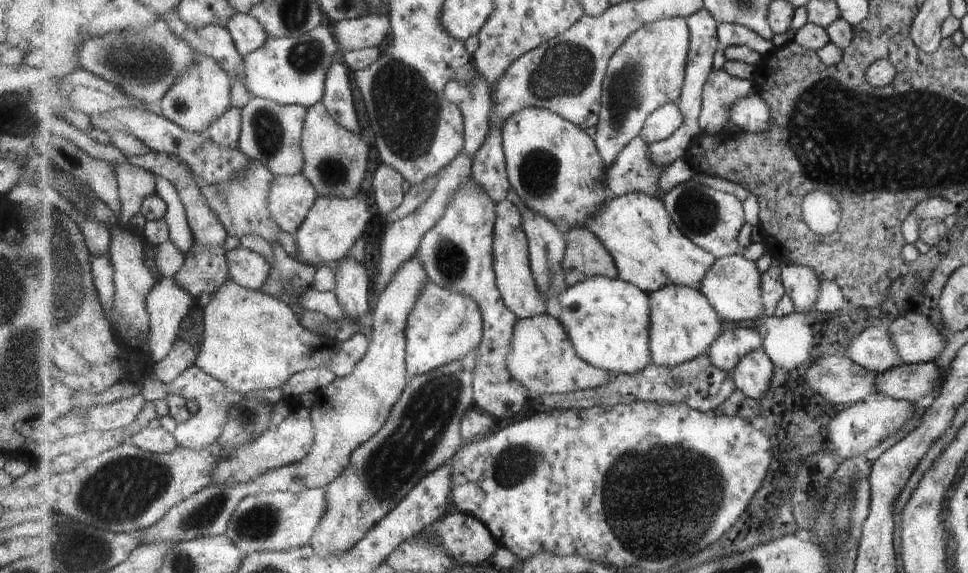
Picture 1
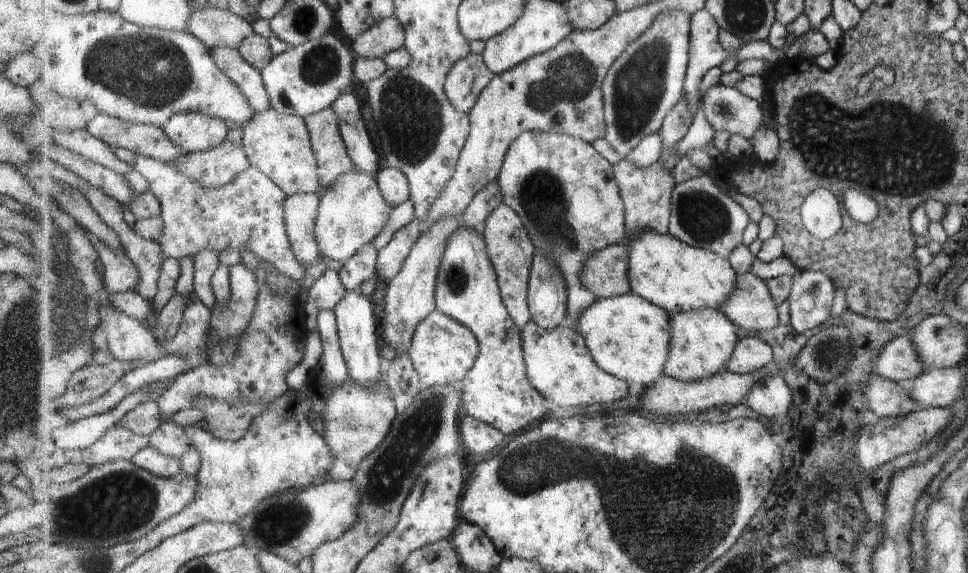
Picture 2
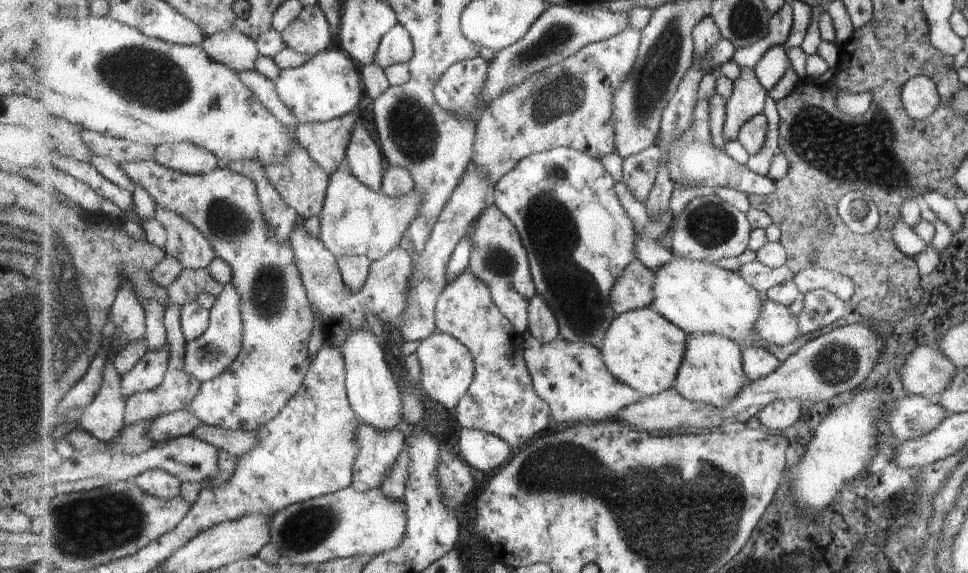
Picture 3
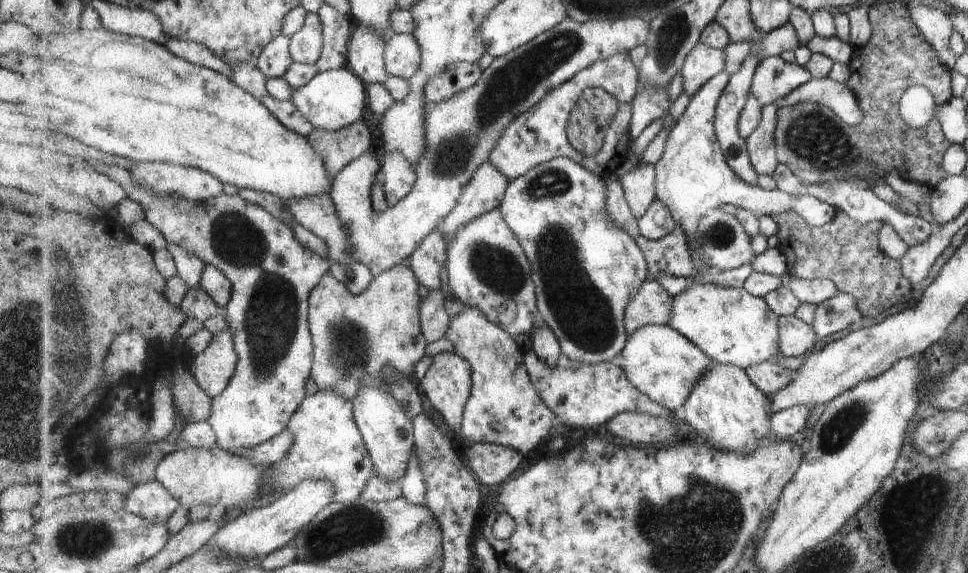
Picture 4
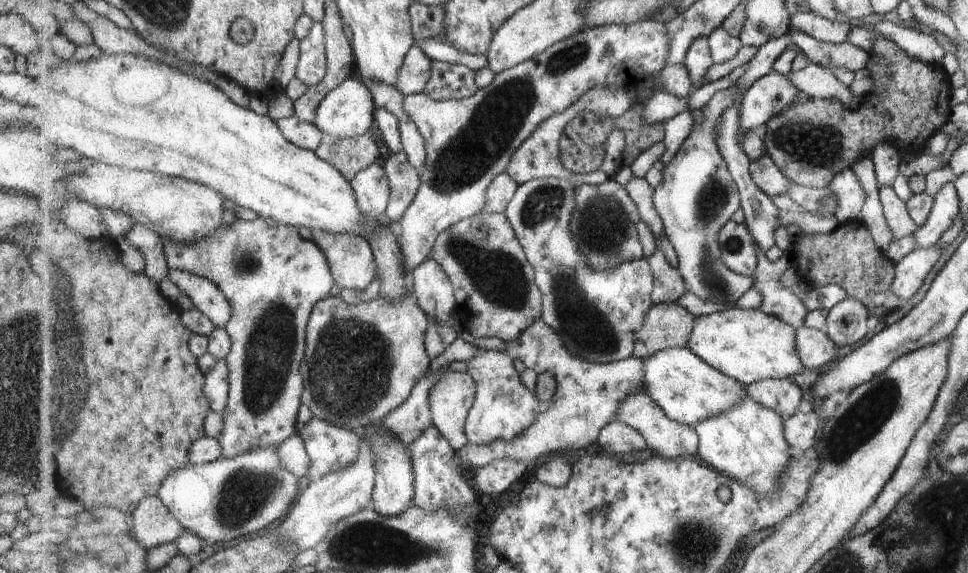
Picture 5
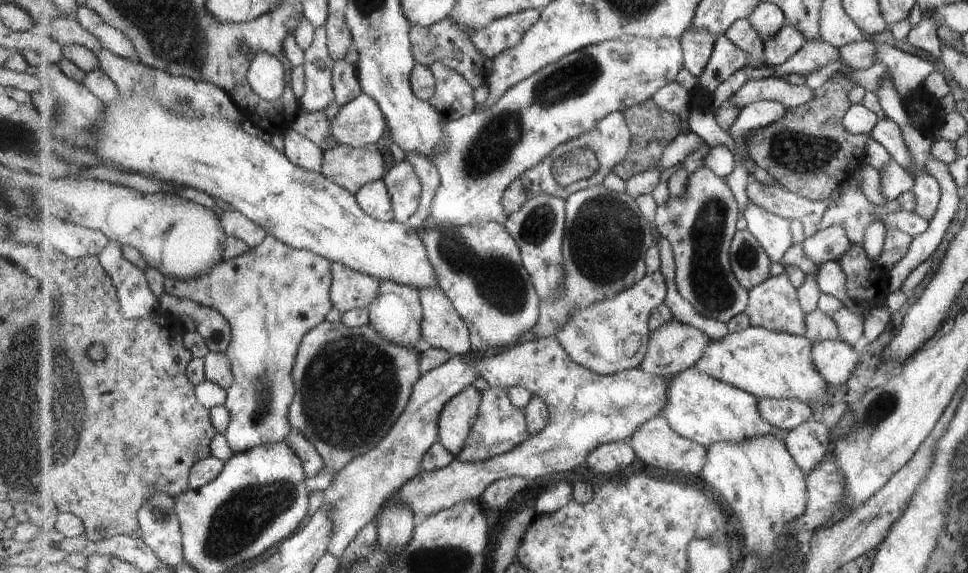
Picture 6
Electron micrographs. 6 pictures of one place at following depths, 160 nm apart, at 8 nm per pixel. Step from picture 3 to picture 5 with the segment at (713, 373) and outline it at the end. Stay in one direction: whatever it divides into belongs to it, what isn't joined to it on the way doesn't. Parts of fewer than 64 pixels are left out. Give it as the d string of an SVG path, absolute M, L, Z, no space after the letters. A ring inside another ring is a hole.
M747 390L744 400L733 410L698 422L694 429L700 436L698 458L703 464L738 479L739 483L747 482L747 486L753 486L759 494L767 494L767 498L777 490L779 478L783 478L787 466L791 465L794 451L784 434L784 418L775 410L755 402Z

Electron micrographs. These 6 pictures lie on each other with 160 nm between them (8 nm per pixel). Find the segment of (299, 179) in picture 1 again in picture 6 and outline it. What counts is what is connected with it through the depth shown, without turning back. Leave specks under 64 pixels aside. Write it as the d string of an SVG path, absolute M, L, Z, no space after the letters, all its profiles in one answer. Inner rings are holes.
M327 321L307 334L294 367L297 393L290 409L290 420L293 432L303 434L313 444L324 462L323 469L307 478L306 484L310 491L324 492L327 488L331 488L335 478L351 462L351 458L367 454L367 450L375 448L387 437L389 430L395 426L410 405L415 384L421 378L422 352L405 344L399 346L387 342L387 338L383 338L373 324L355 329L347 328L342 321L338 323Z

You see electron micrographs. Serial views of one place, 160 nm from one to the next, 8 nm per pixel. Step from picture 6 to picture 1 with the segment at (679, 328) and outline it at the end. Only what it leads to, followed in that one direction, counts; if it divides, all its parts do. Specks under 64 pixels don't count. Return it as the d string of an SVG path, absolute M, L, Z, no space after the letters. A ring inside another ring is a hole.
M578 227L565 232L564 237L567 250L562 267L571 287L591 277L620 278L610 250L589 228Z

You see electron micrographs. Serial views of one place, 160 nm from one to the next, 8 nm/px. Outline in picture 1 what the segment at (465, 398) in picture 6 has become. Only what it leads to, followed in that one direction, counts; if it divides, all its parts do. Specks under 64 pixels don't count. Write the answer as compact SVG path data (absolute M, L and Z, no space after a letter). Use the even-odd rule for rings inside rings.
M428 278L423 294L416 302L415 308L407 323L406 337L408 340L406 367L410 378L430 373L432 370L445 366L450 362L465 358L471 351L475 351L482 343L484 322L480 306L469 295L460 291L444 289Z

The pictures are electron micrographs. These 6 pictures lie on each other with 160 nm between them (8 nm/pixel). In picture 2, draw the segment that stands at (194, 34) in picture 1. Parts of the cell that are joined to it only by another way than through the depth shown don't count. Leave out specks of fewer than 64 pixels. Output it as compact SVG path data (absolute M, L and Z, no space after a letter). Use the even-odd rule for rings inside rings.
M219 46L211 52L218 66L241 88L256 112L272 108L261 71L248 64L239 51L229 46Z

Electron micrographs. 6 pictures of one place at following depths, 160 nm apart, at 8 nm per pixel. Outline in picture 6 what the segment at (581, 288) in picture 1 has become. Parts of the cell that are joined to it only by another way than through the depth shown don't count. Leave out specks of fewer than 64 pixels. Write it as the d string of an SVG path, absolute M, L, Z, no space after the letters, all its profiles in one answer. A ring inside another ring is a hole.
M691 366L673 374L669 378L669 392L667 392L667 407L664 416L674 430L705 446L711 448L717 442L743 442L755 436L777 436L781 430L767 423L759 412L758 399L741 388L731 386L709 374L704 374L697 367Z

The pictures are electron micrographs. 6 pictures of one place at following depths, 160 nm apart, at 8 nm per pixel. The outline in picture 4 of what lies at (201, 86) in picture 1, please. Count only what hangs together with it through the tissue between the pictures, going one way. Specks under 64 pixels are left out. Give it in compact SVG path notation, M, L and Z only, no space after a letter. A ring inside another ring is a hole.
M171 162L139 163L135 178L141 186L149 186L163 196L181 196L191 202L207 202L223 192L223 184L207 174L207 170L195 170L193 166L181 166Z

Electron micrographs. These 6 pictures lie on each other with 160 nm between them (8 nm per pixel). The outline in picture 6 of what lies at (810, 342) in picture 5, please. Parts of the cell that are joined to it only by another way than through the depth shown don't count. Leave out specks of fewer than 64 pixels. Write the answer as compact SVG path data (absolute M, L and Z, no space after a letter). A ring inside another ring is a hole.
M838 340L812 343L811 358L814 359L819 374L831 386L845 386L855 370L855 364L862 358L861 349L854 349Z

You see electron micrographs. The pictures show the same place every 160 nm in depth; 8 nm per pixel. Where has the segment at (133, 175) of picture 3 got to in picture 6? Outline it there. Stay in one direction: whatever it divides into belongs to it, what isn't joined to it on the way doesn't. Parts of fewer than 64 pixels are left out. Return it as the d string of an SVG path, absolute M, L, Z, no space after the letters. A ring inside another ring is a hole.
M267 234L261 244L249 248L243 255L226 262L221 260L217 266L207 270L207 273L199 274L197 278L166 278L166 294L215 308L231 324L232 338L227 346L226 356L231 362L233 386L229 388L226 401L231 422L225 435L235 453L243 453L267 443L286 441L291 434L293 426L290 409L297 393L294 380L295 362L307 334L326 322L333 308L330 298L332 285L331 262L327 258L315 254L313 250L287 246L287 242L282 242L271 234Z

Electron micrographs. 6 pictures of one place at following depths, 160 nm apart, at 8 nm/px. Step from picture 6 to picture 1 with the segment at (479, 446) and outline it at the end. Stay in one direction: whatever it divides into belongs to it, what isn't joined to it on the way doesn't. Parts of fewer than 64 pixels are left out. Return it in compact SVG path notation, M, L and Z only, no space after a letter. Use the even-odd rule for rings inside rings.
M471 179L458 190L448 204L443 218L421 241L415 254L420 258L428 278L444 289L460 291L471 296L480 306L484 322L484 335L479 346L478 361L474 370L475 407L507 423L529 405L529 389L511 374L508 356L512 349L514 328L518 316L503 304L502 294L495 284L493 270L494 224L497 203Z

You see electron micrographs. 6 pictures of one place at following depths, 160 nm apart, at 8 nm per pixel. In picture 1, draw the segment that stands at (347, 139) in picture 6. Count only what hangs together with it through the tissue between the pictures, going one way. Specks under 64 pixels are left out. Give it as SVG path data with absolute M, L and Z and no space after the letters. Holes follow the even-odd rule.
M325 25L301 37L268 37L259 50L244 57L247 88L255 97L285 106L303 105L308 109L324 99L328 70L335 61L342 60L341 55L338 39Z

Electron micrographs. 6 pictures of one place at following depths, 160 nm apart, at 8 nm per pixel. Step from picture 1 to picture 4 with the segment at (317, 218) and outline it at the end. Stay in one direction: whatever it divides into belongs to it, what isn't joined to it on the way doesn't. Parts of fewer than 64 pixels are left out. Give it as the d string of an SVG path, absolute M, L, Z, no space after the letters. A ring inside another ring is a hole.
M567 16L561 24L539 34L518 50L495 58L482 71L476 86L461 92L445 102L430 104L427 113L427 152L416 166L418 181L414 190L395 206L385 210L373 210L371 192L380 180L382 155L370 149L351 162L339 176L333 177L331 198L339 220L344 222L349 234L349 250L356 261L367 264L377 278L401 262L421 246L423 238L431 234L459 205L463 188L471 182L471 176L483 162L488 162L497 148L495 142L503 136L505 128L535 104L543 101L551 90L559 88L599 60L607 60L615 54L631 52L639 44L646 45L651 24L643 18L622 20L597 20L576 22Z

